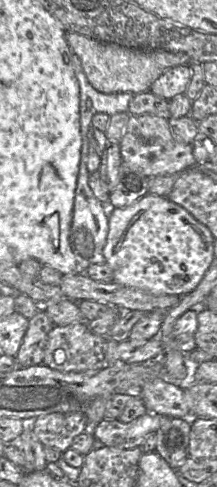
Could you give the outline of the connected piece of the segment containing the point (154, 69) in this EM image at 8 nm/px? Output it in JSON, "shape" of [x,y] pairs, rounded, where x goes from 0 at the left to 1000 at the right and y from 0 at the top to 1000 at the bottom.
{"shape":[[[309,66],[304,82],[336,113],[355,113],[373,123],[406,166],[442,185],[484,193],[585,189],[622,195],[677,189],[705,168],[774,142],[880,129],[871,115],[848,109],[608,101],[479,88],[341,66]]]}

